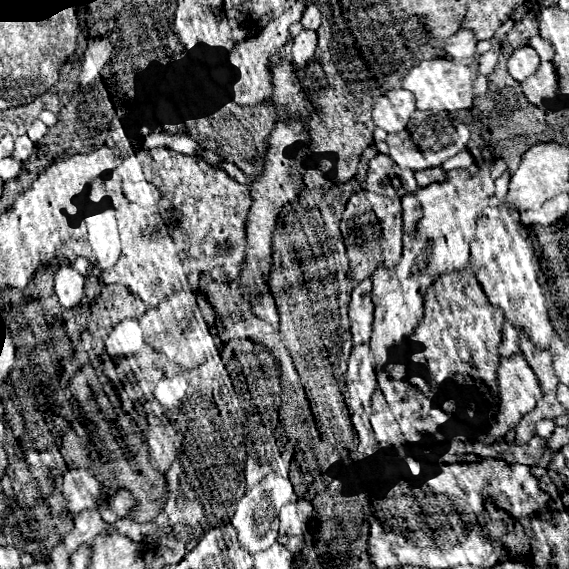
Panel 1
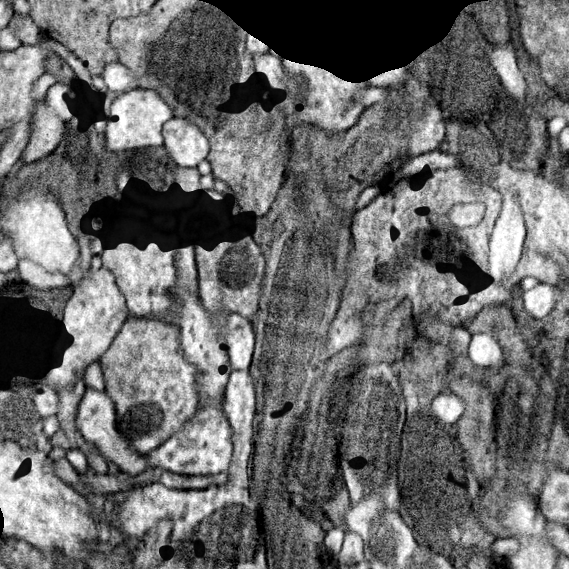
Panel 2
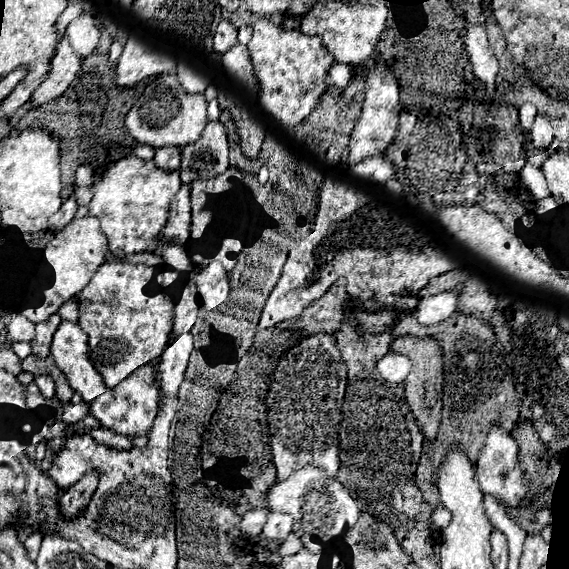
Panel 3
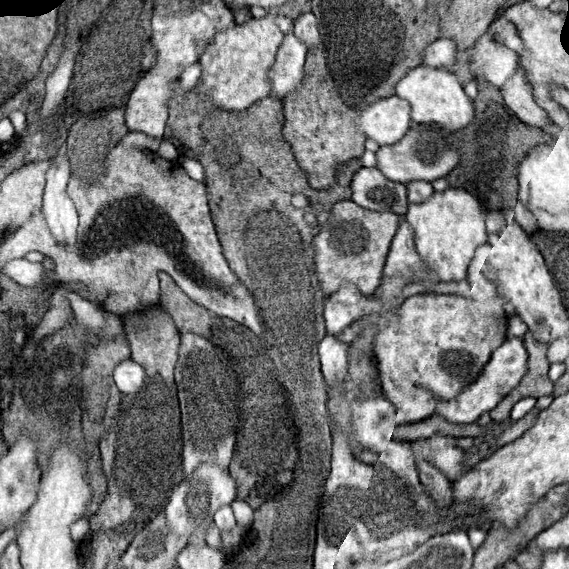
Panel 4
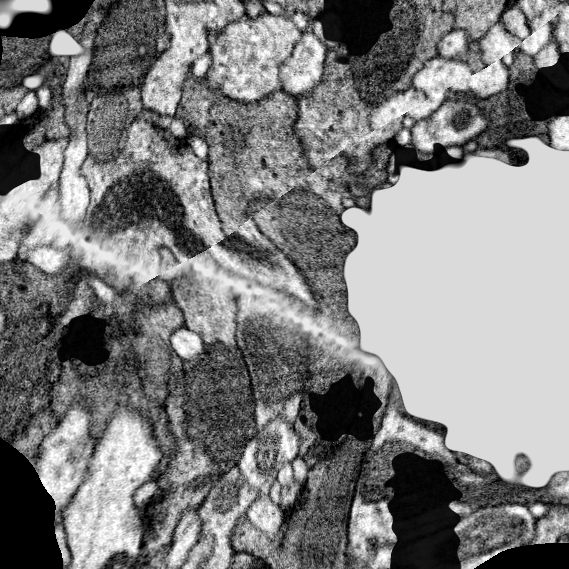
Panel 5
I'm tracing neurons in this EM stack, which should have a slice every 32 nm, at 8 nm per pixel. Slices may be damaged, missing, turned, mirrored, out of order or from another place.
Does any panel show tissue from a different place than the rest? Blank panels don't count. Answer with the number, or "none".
none

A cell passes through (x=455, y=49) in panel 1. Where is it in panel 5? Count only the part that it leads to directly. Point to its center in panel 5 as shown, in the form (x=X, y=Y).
(x=452, y=44)

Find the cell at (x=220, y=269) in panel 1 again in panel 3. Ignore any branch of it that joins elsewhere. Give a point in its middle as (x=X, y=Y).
(x=340, y=229)

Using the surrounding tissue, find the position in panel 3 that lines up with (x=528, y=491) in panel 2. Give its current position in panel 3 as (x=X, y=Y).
(x=467, y=457)

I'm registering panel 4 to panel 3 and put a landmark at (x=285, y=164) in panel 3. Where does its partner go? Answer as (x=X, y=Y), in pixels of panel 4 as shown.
(x=265, y=188)

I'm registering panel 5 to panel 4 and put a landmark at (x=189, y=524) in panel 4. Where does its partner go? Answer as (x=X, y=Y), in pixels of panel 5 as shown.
(x=258, y=480)

